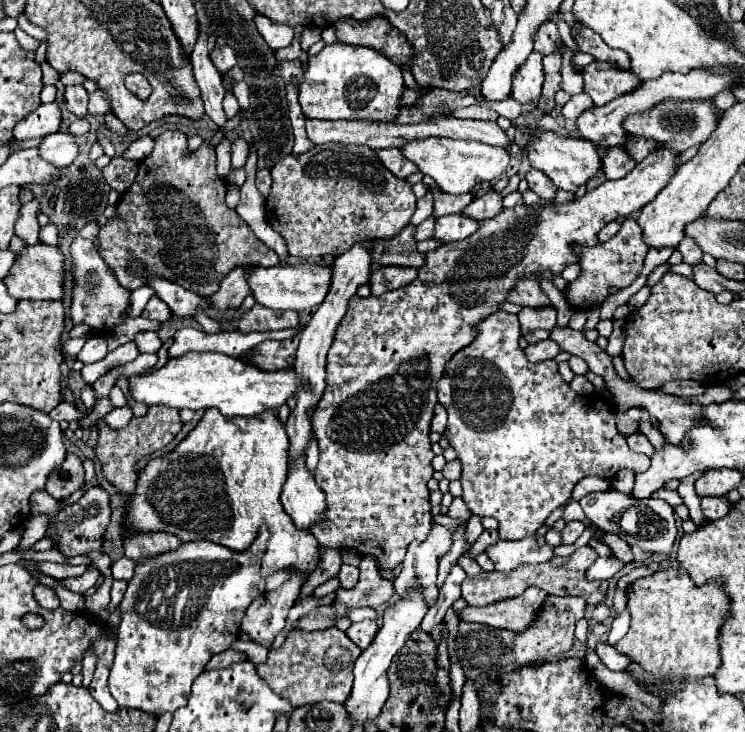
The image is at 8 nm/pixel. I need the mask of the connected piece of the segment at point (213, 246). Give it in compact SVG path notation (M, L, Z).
M177 130L165 132L155 138L153 152L139 162L139 174L133 186L121 196L121 202L117 204L119 216L107 220L107 224L101 228L99 254L107 266L115 270L119 284L129 290L143 286L143 280L131 278L127 274L127 262L141 260L147 262L147 270L155 270L159 276L171 278L171 282L177 282L195 294L203 294L205 298L219 290L221 280L235 266L277 266L279 256L253 234L253 230L239 218L235 210L225 206L225 194L227 184L215 170L215 150L207 146L207 140L197 152L187 154L187 136Z

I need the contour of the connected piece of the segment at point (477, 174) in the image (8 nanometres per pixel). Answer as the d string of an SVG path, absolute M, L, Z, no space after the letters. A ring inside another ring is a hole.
M427 138L401 146L403 154L419 166L419 170L431 176L437 186L447 194L465 194L483 182L499 180L509 164L505 148L489 146L475 140L451 140L451 138Z

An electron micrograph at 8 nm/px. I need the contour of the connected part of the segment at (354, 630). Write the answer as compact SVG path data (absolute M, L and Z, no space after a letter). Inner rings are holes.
M363 620L363 622L353 624L353 626L347 630L347 636L349 636L361 650L365 650L365 648L373 642L377 630L379 630L379 628L377 628L377 624L375 624L373 620Z

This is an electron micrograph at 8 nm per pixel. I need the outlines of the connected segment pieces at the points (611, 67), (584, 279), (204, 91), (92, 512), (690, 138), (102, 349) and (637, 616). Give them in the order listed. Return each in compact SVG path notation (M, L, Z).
M599 62L583 68L585 92L593 98L595 106L605 106L607 102L633 92L641 80L631 70L621 70L615 62Z
M627 218L623 222L619 234L615 234L615 238L611 238L605 244L597 244L593 248L577 246L577 252L581 254L579 264L581 264L583 272L575 282L569 284L569 288L565 292L571 308L587 312L593 308L595 302L603 302L609 296L609 288L629 286L639 276L647 250L649 250L649 246L643 244L643 230L639 228L635 218Z
M199 30L197 44L191 52L191 64L193 64L195 80L201 88L201 98L205 102L205 112L219 128L223 128L225 122L227 122L227 116L225 116L225 110L223 110L223 104L221 104L223 96L225 96L225 88L221 84L219 70L213 66L213 62L209 58L207 34L201 32L201 30Z
M89 486L87 492L77 500L75 504L65 506L55 518L53 518L53 528L47 530L47 538L53 540L55 548L59 548L67 558L87 554L91 550L101 550L103 546L103 534L109 526L111 518L111 508L109 508L109 494L99 488L99 486Z
M665 100L643 114L635 114L623 120L623 130L627 136L637 136L645 140L655 140L659 148L669 148L673 154L681 154L691 146L703 144L711 132L717 128L719 116L711 100Z
M102 336L92 337L87 339L76 359L79 359L86 365L103 359L107 353L106 338Z
M677 566L639 578L627 590L627 608L631 612L629 632L615 648L639 662L655 680L663 678L703 678L713 676L719 668L719 626L727 618L729 598L721 582L695 586L689 574Z

